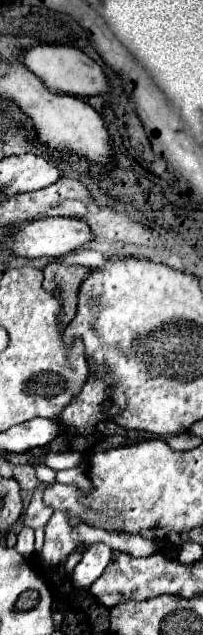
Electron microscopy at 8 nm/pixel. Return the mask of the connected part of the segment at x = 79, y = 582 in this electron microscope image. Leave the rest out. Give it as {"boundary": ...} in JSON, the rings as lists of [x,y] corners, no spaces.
{"boundary":[[[105,542],[89,544],[89,548],[81,554],[81,560],[73,572],[75,588],[87,590],[99,578],[99,574],[103,574],[109,560],[111,560],[111,546],[107,546]]]}

